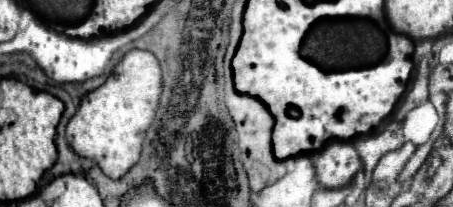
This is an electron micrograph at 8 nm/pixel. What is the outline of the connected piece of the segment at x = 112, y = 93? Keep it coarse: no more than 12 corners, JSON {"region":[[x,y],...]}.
{"region":[[128,51],[82,97],[66,139],[110,179],[140,157],[162,75]]}

